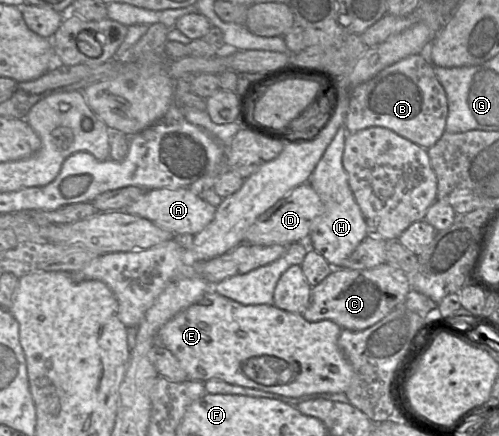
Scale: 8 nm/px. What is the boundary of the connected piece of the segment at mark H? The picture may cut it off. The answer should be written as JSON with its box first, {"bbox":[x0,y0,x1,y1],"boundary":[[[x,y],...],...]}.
{"bbox":[306,125,368,268],"boundary":[[[345,125],[339,128],[316,165],[309,181],[306,182],[310,183],[323,203],[323,213],[312,224],[309,246],[320,253],[333,268],[344,268],[341,267],[341,263],[368,235],[365,218],[349,186],[348,175],[342,162],[345,139],[348,134]]]}

